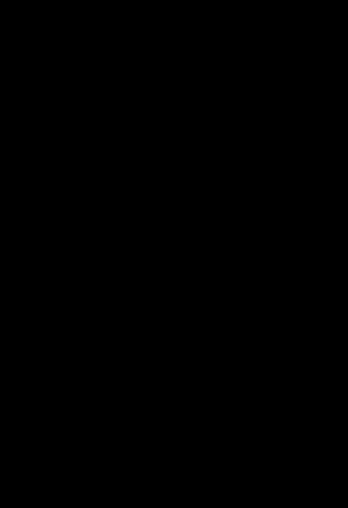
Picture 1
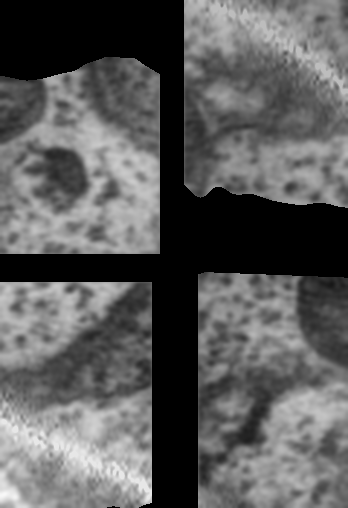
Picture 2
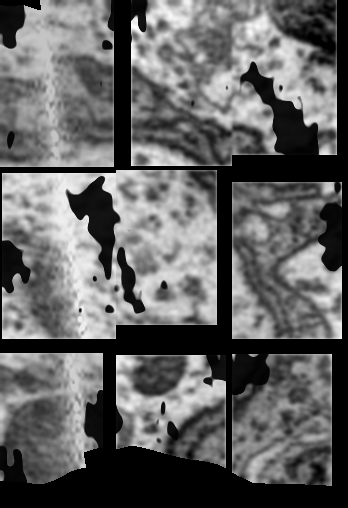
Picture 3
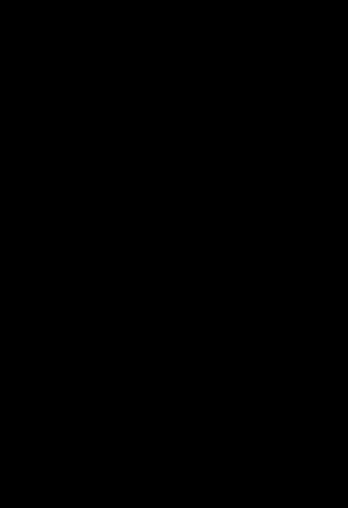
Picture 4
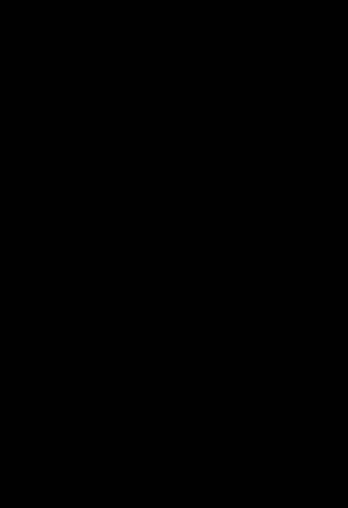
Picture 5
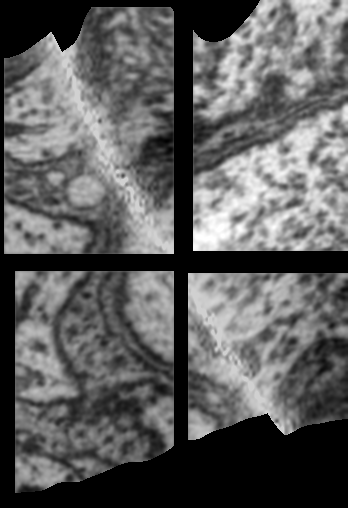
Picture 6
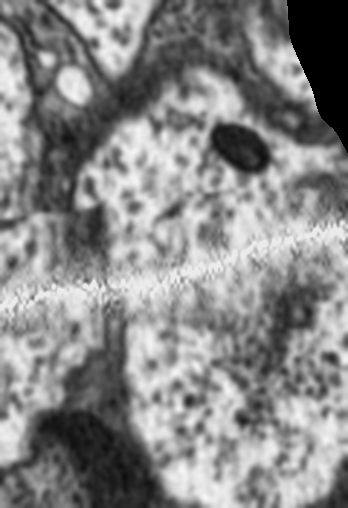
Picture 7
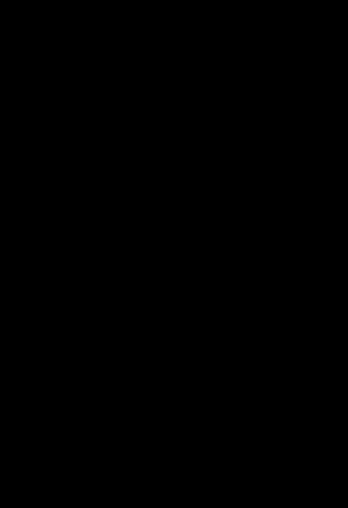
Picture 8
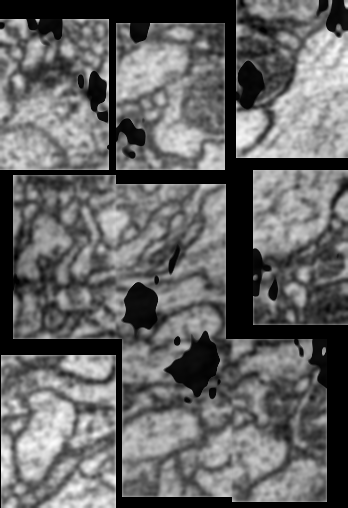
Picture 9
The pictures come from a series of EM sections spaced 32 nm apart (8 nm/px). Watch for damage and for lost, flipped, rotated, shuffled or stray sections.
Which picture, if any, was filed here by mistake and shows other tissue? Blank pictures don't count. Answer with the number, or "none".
9

